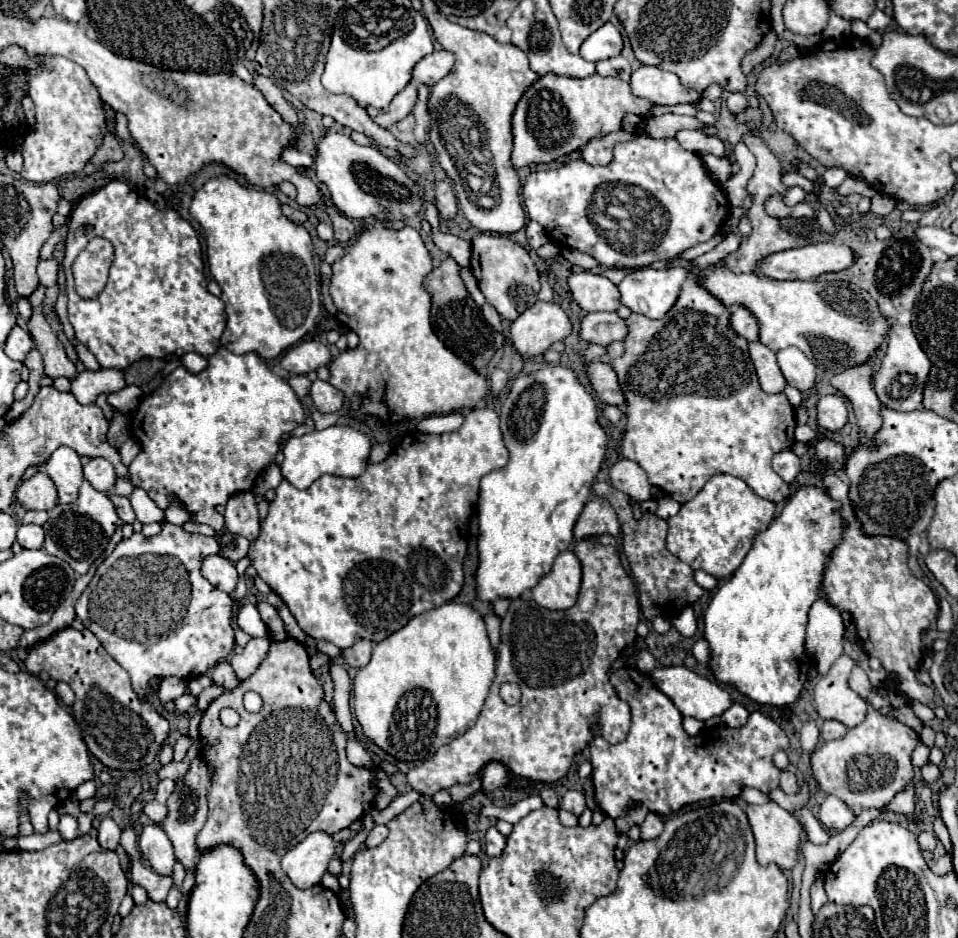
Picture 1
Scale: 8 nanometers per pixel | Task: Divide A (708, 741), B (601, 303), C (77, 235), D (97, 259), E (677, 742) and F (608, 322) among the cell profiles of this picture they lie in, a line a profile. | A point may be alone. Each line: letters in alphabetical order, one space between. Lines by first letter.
A E
B
C
D
F

